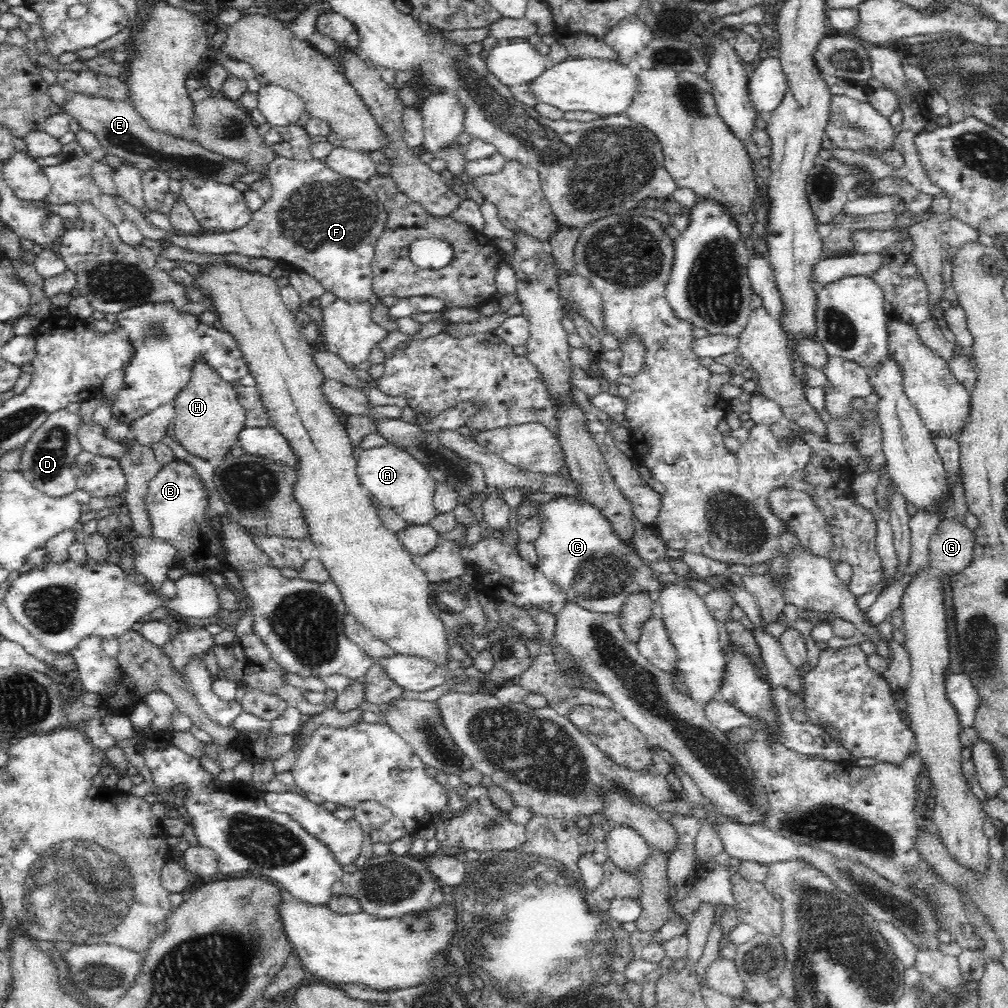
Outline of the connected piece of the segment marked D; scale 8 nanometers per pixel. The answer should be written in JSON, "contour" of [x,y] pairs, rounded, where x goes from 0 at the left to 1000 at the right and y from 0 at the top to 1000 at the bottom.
{"contour":[[[66,406],[58,407],[48,413],[39,429],[28,437],[22,446],[18,467],[39,487],[52,495],[63,495],[76,485],[74,483],[76,472],[72,462],[75,460],[77,450],[81,448],[81,443],[75,436],[75,425],[79,419],[81,416],[77,411],[67,409]]]}

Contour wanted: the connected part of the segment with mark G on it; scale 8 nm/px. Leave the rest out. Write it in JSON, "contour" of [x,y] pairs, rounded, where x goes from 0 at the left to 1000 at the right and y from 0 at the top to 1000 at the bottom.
{"contour":[[[939,514],[925,529],[921,539],[922,559],[941,571],[962,560],[966,531],[960,522],[947,514]]]}

